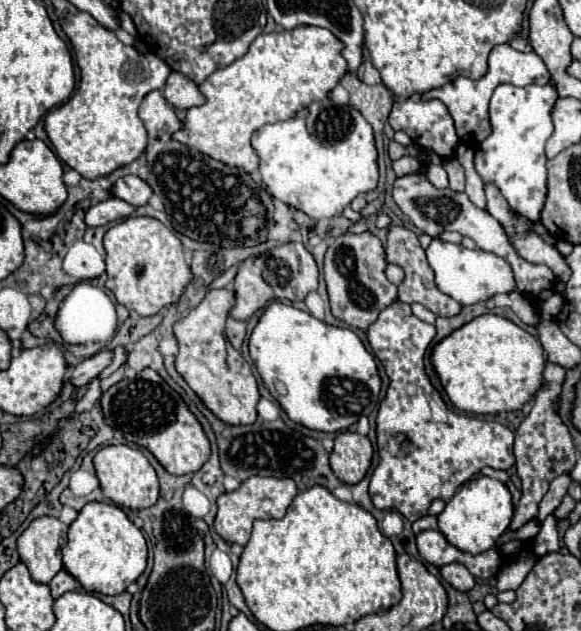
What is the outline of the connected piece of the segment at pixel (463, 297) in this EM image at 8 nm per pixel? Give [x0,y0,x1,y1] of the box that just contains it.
[427,238,515,304]

